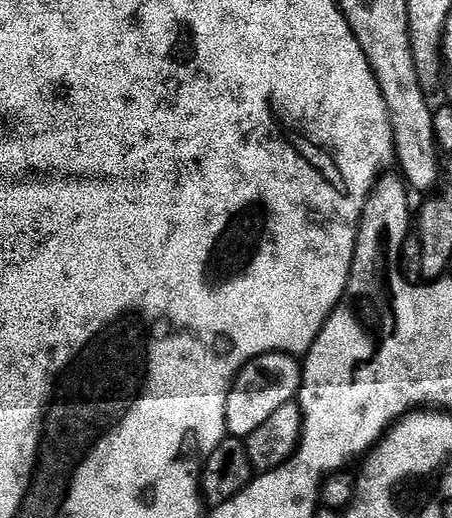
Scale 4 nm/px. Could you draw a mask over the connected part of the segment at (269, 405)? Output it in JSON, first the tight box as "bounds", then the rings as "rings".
{"bounds":[227,353,303,439],"rings":[[[266,353],[243,368],[231,394],[227,396],[227,432],[230,436],[246,439],[257,431],[274,412],[294,402],[303,384],[300,362],[290,353]]]}

